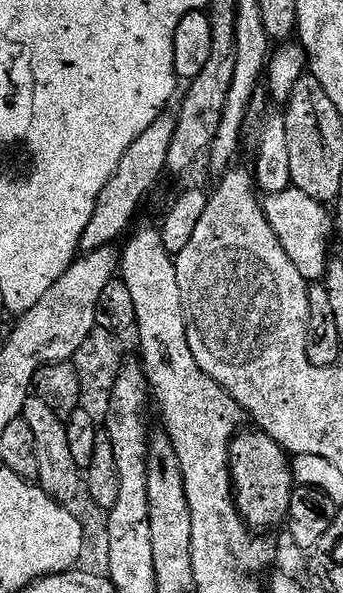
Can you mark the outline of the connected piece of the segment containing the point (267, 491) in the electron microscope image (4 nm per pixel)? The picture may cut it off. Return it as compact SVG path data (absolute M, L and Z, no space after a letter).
M238 432L229 444L229 474L233 480L233 501L239 515L253 531L269 531L286 524L291 495L295 488L290 454L266 433Z

